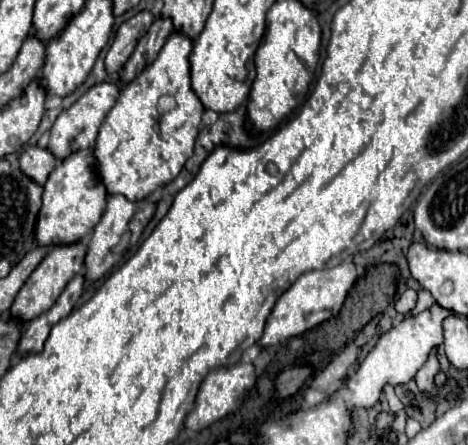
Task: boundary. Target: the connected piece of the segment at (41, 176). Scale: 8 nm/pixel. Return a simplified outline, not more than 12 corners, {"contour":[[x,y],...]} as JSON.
{"contour":[[32,145],[20,155],[22,173],[44,185],[56,159]]}

